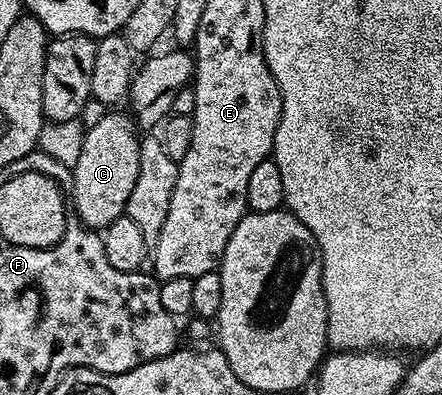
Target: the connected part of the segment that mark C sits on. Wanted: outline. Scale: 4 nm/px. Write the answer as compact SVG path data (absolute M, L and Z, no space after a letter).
M106 112L99 120L99 124L88 127L85 132L85 139L83 140L83 152L79 152L79 160L72 166L73 171L73 206L77 210L77 214L81 218L84 226L89 227L90 230L102 231L107 224L111 224L111 220L115 220L121 214L125 213L125 205L131 196L131 188L135 188L135 180L139 180L139 164L141 163L141 138L139 137L138 127L135 125L132 117L128 113L113 114L117 112Z

